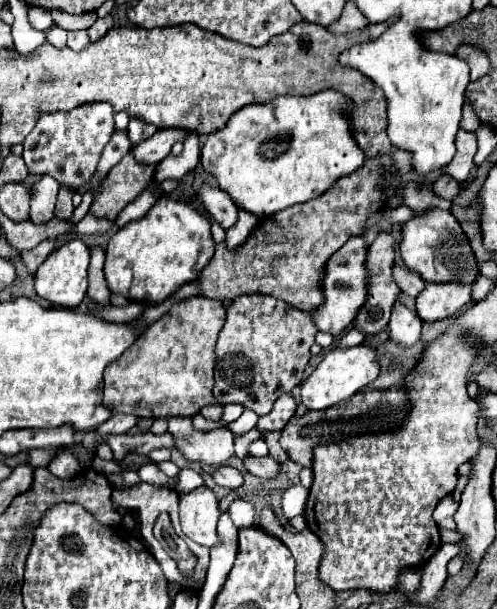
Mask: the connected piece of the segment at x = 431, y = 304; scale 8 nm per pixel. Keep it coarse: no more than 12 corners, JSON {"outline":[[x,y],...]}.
{"outline":[[426,283],[416,297],[422,321],[454,317],[472,303],[472,287]]}

